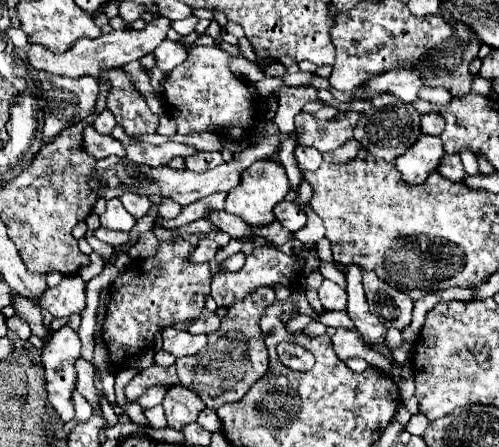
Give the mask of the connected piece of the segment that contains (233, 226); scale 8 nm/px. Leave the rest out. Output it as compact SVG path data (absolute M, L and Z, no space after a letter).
M213 212L209 216L209 220L217 228L221 228L223 232L227 232L231 238L249 238L249 236L253 236L249 232L249 226L239 216L233 216L233 214L227 214L227 212Z

